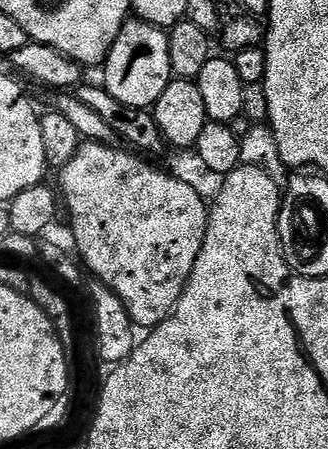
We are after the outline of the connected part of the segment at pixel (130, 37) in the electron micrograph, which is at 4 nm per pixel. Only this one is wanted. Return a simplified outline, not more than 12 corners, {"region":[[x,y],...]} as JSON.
{"region":[[127,20],[104,60],[103,89],[150,109],[173,78],[169,35]]}

